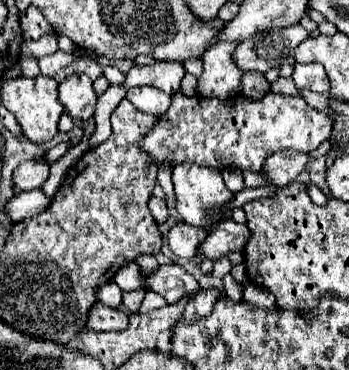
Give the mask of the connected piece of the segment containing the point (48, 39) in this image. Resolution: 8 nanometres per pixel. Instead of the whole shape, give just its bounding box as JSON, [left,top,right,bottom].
[22,34,58,58]

